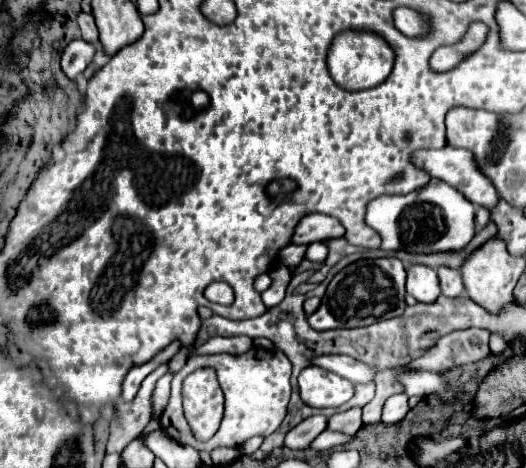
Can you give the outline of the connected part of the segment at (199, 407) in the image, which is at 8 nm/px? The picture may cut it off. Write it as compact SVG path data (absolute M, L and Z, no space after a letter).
M186 378L184 388L184 412L194 435L210 440L222 422L224 396L218 378Z

